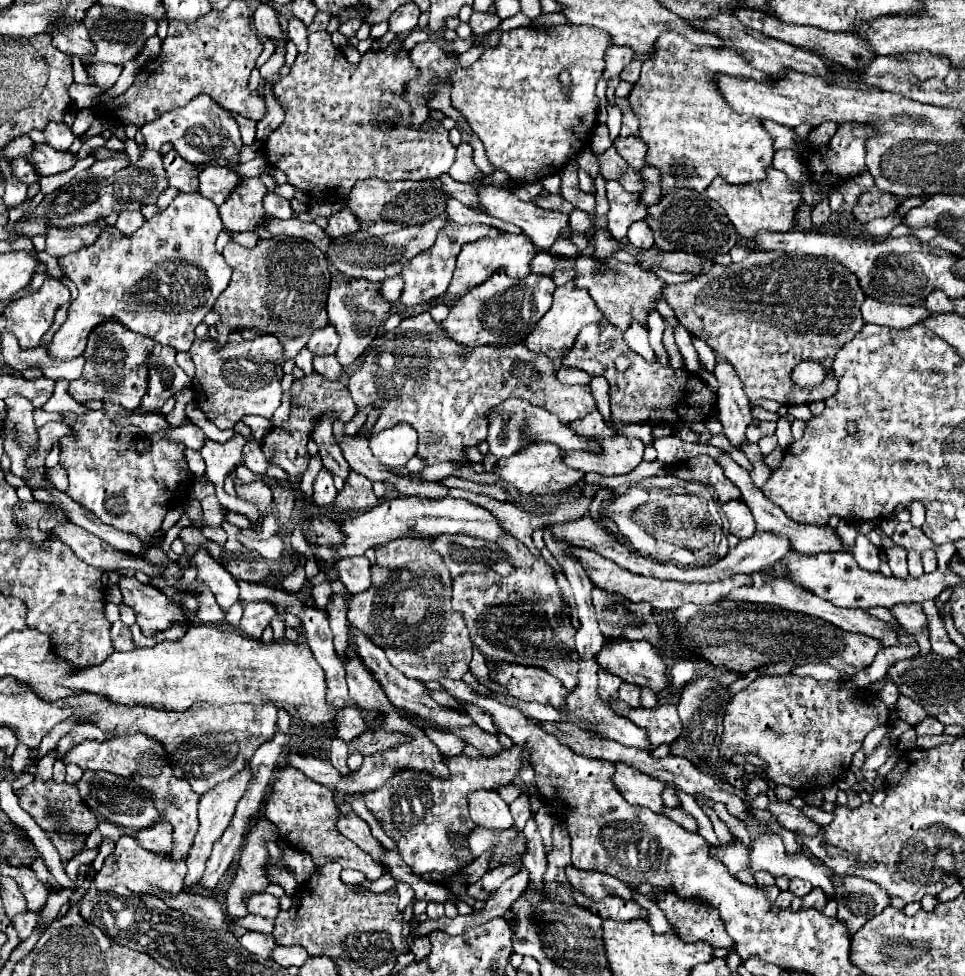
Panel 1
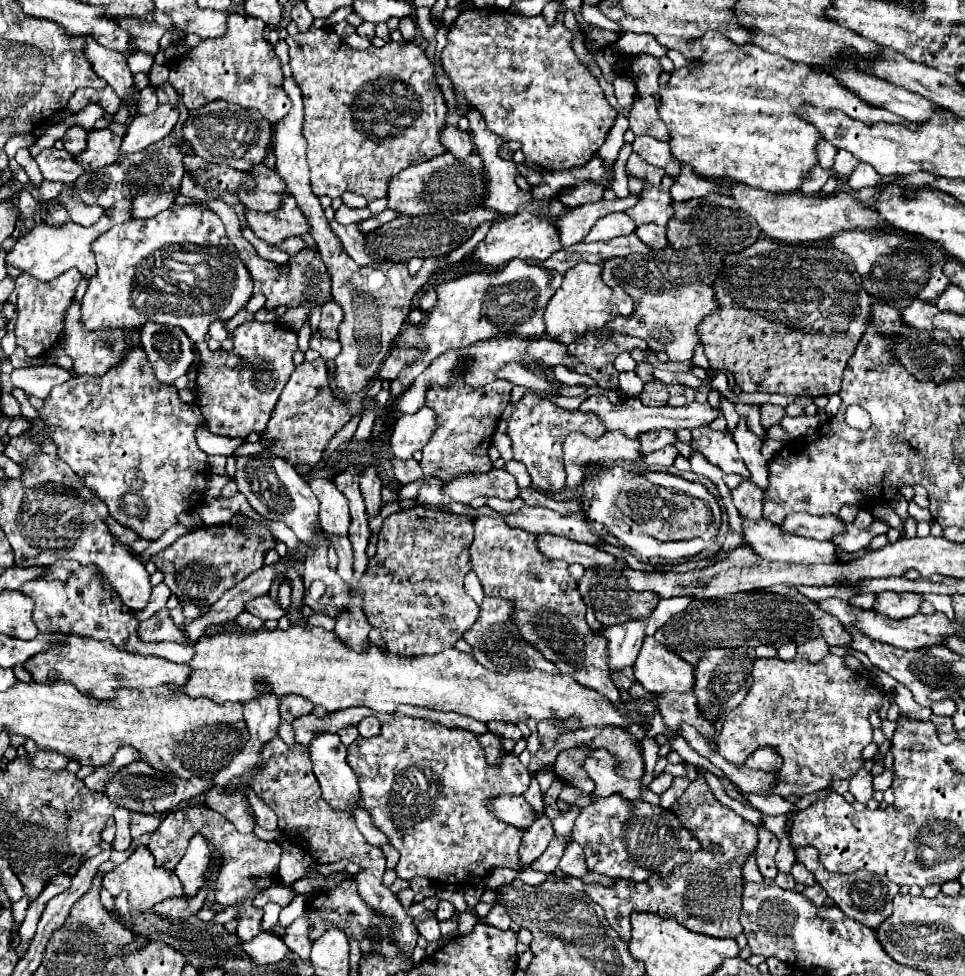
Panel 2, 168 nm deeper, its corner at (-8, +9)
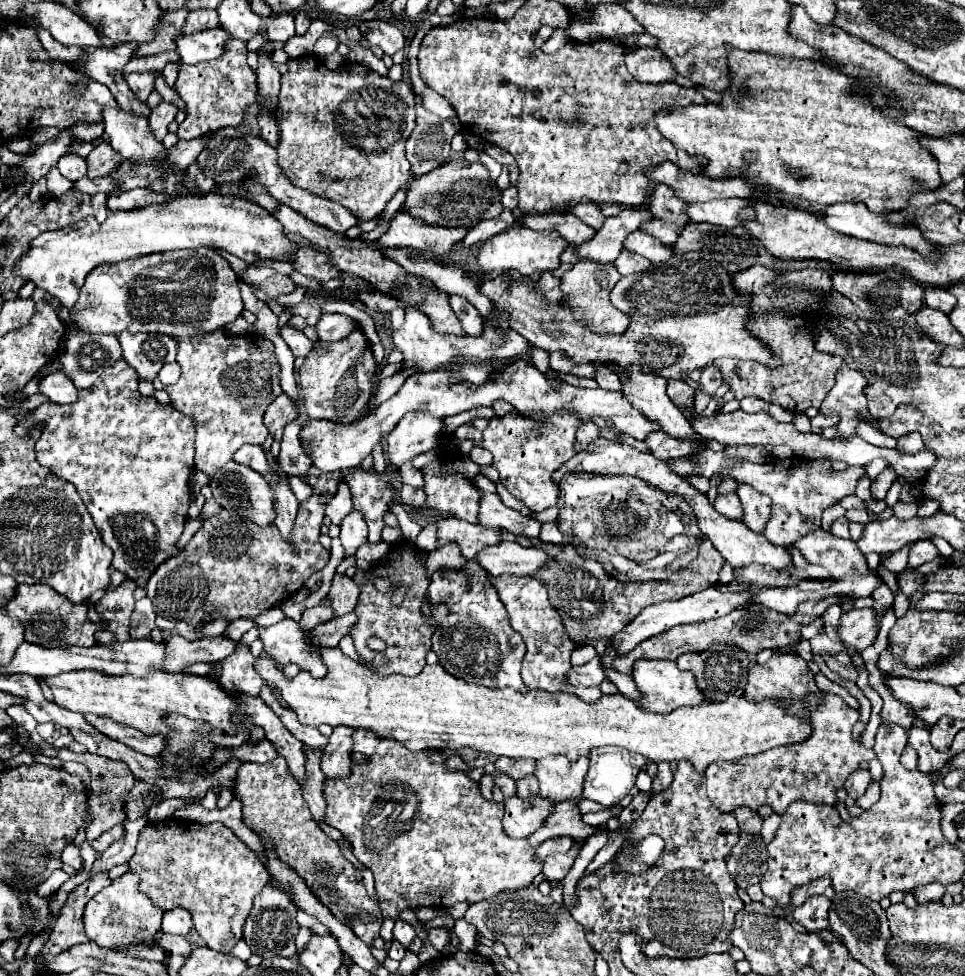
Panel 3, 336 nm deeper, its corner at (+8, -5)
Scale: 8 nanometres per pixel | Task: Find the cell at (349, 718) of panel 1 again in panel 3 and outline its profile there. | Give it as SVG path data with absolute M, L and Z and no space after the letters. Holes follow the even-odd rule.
M356 730L354 732L354 750L356 752L364 752L366 756L372 756L376 750L376 742L380 738L376 738L374 734L368 734L368 730Z

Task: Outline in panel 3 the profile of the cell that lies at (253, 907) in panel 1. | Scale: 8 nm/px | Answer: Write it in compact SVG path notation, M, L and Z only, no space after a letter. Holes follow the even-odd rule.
M266 884L260 894L256 894L252 902L252 910L248 912L248 918L244 922L244 934L242 938L250 946L252 954L262 956L262 960L270 960L274 956L290 958L296 954L296 934L300 926L296 922L296 906L288 900L288 896L274 888L272 884Z

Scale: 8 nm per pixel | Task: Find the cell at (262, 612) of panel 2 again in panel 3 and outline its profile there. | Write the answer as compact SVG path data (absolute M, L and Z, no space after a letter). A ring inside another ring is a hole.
M284 618L278 624L260 628L260 640L268 658L274 658L278 666L296 664L300 670L308 670L314 678L328 674L318 652L312 650L310 630L300 628L298 622Z

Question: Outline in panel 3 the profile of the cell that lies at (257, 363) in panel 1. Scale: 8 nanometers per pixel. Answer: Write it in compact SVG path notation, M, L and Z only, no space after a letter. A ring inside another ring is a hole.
M224 328L204 334L196 342L180 342L176 362L182 368L180 380L164 390L176 410L194 418L196 470L212 476L232 460L240 446L262 444L268 436L268 428L262 424L264 410L276 394L282 394L274 346L262 336L228 336Z

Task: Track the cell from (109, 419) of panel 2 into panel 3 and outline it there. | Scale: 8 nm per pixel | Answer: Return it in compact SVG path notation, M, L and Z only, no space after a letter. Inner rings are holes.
M122 358L118 362L114 362L112 366L108 366L108 370L104 370L104 374L100 376L100 382L96 382L96 386L92 388L86 388L86 390L80 390L80 398L78 402L74 404L52 404L52 402L46 402L42 406L38 406L28 418L26 422L18 424L16 426L16 434L18 436L26 436L28 430L32 428L32 420L40 420L44 422L44 430L42 430L42 436L38 438L36 442L36 454L38 454L38 462L42 466L48 466L52 470L52 474L56 474L58 478L66 480L66 482L72 482L80 494L80 498L84 500L90 516L94 518L94 524L102 536L102 542L114 552L114 560L112 560L112 566L118 570L118 572L124 572L126 578L134 580L138 588L144 588L148 584L148 578L152 576L152 572L156 570L156 566L160 566L162 562L166 562L168 558L176 556L178 554L178 538L184 530L184 522L188 518L188 506L190 506L190 474L194 470L194 426L192 426L192 418L188 418L186 414L180 414L176 408L172 408L170 404L160 404L158 400L154 400L152 396L142 396L138 392L138 378L136 378L136 370L132 370L128 366L128 362L124 362Z

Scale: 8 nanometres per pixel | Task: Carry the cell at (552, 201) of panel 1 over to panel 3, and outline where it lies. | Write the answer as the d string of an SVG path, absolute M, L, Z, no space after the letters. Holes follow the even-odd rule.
M578 204L572 208L572 214L576 214L580 220L584 220L588 226L596 230L604 224L604 214L596 204Z

